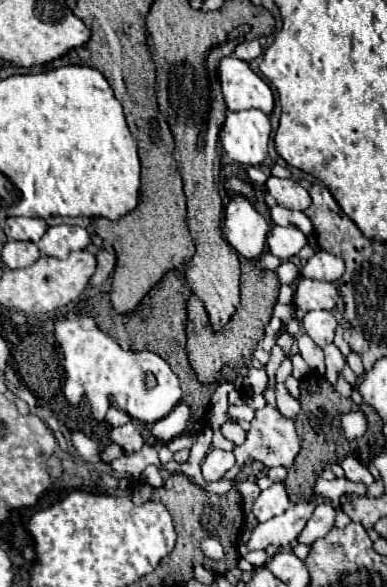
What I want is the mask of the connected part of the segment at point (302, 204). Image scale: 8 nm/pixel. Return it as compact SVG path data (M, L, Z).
M270 176L268 182L268 192L276 198L276 202L284 208L290 208L290 210L306 210L310 206L310 194L306 188L302 188L298 182L294 180L280 180L280 178L274 178Z

